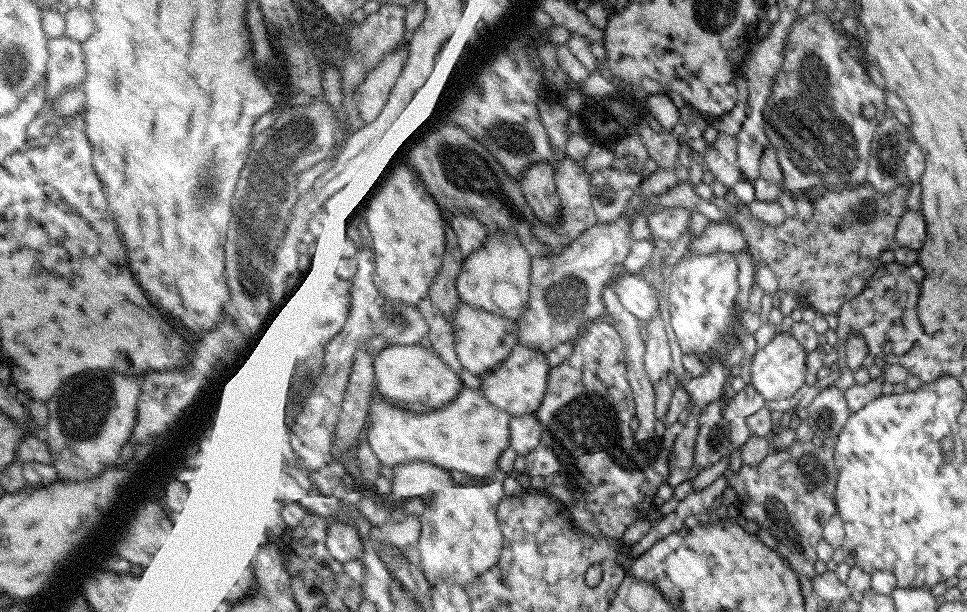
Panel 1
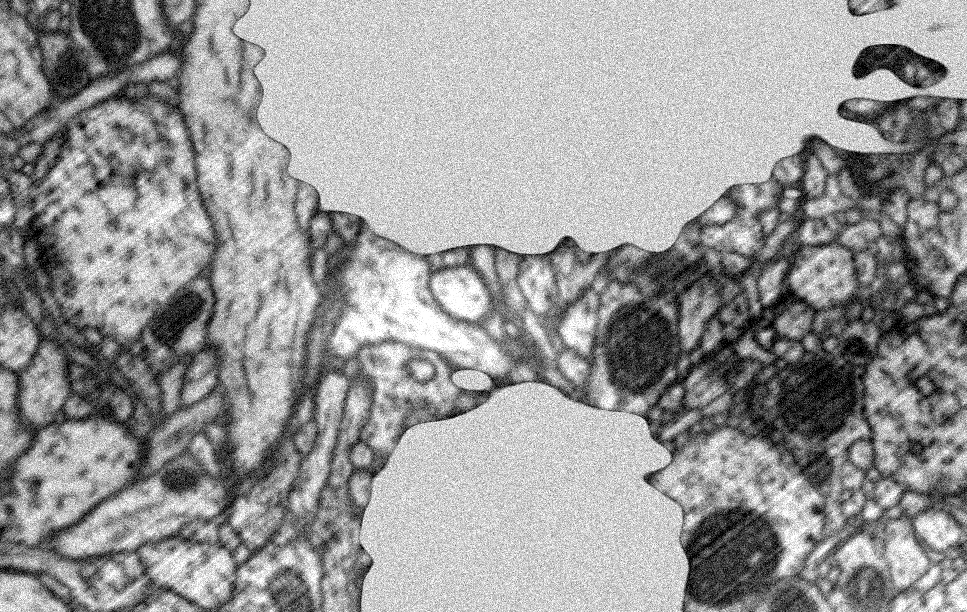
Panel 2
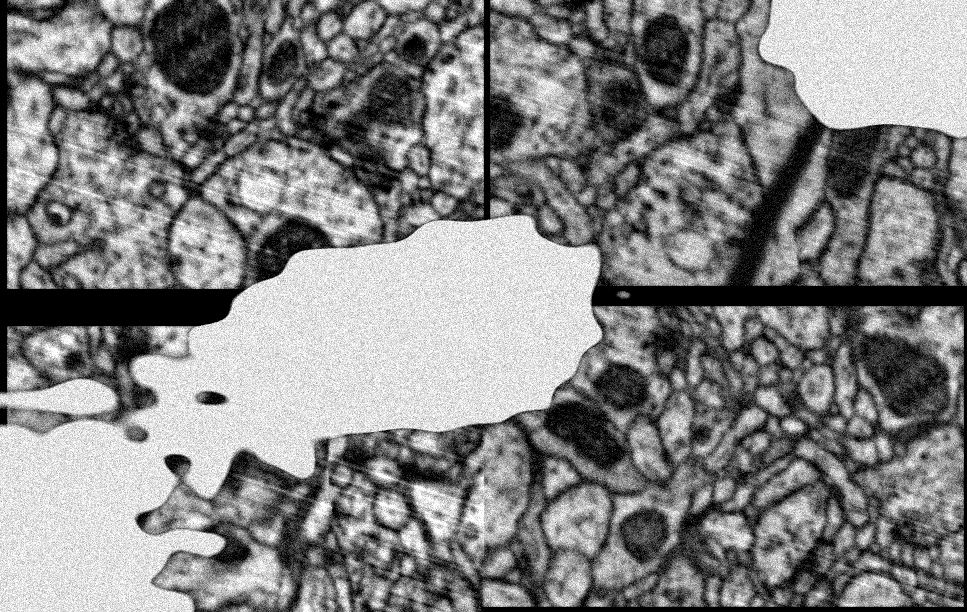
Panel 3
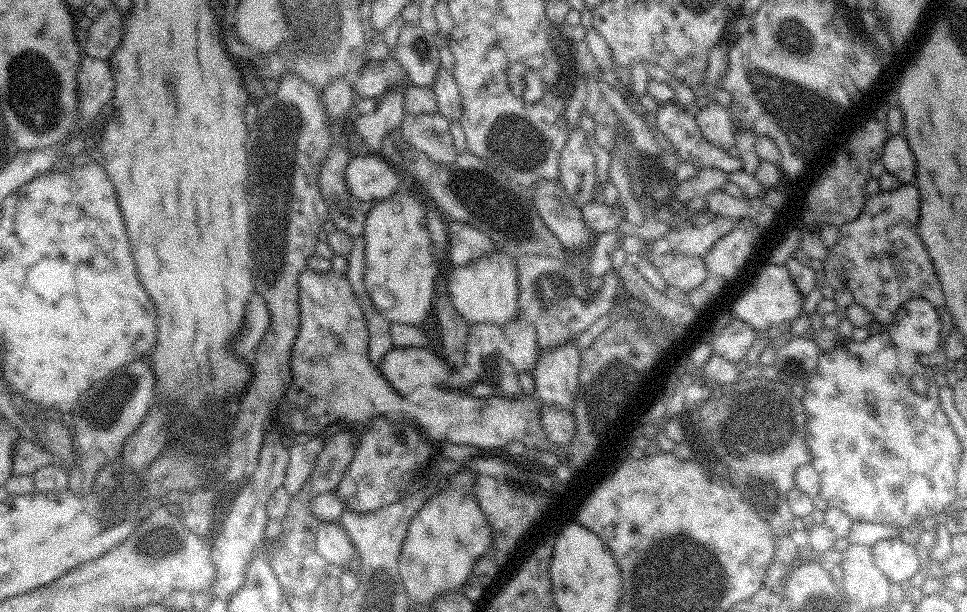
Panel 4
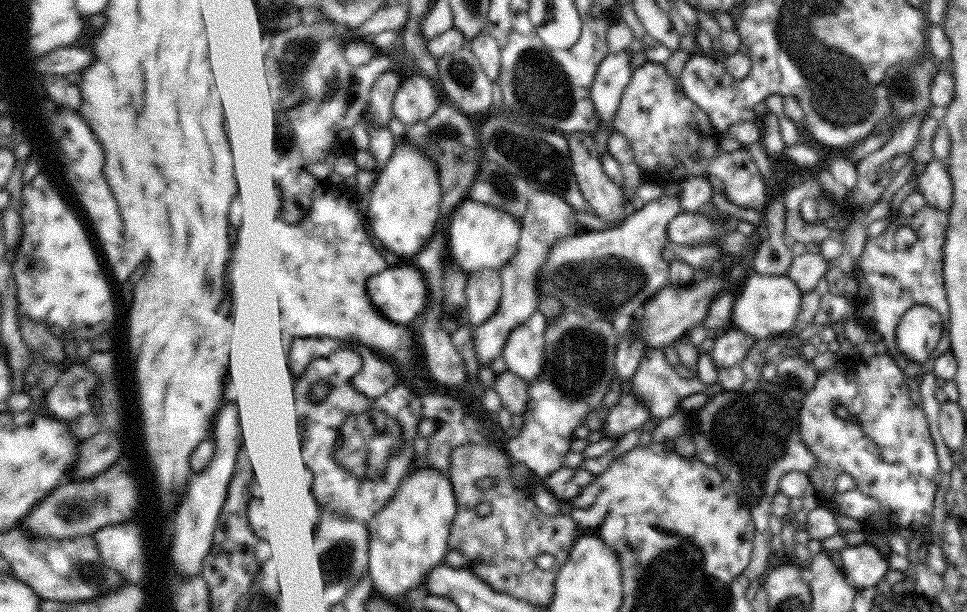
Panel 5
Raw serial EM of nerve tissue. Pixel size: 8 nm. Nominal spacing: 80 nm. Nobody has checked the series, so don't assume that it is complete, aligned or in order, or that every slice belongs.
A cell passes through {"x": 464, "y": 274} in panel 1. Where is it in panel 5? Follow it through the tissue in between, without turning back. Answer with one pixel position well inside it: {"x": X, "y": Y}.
{"x": 482, "y": 237}

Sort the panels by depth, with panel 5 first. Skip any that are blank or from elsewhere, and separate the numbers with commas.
5, 2, 4, 3, 1

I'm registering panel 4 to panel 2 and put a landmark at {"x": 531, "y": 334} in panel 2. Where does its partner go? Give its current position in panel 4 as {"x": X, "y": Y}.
{"x": 514, "y": 400}

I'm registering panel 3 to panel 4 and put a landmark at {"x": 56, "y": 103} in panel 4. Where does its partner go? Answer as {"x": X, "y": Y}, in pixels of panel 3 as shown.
{"x": 688, "y": 67}

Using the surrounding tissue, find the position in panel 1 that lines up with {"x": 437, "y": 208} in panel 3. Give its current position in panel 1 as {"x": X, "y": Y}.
{"x": 853, "y": 583}

